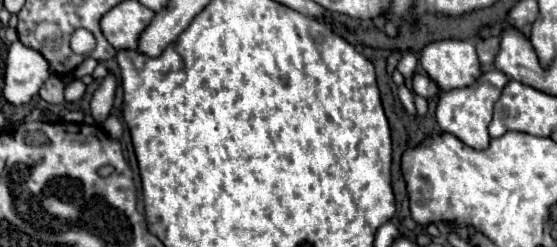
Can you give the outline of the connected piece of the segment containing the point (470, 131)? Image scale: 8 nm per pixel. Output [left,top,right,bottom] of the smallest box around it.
[436,70,508,150]

